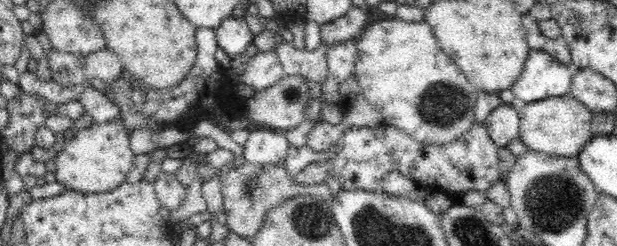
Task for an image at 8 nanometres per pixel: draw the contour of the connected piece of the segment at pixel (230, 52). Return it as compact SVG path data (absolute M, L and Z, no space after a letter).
M226 17L214 30L218 47L231 58L241 55L254 43L254 35L249 31L244 17Z

